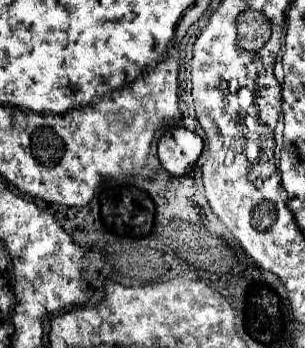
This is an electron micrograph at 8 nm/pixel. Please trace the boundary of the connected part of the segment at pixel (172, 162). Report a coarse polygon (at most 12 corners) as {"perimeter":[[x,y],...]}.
{"perimeter":[[181,126],[165,130],[159,160],[185,174],[203,150],[201,136]]}

